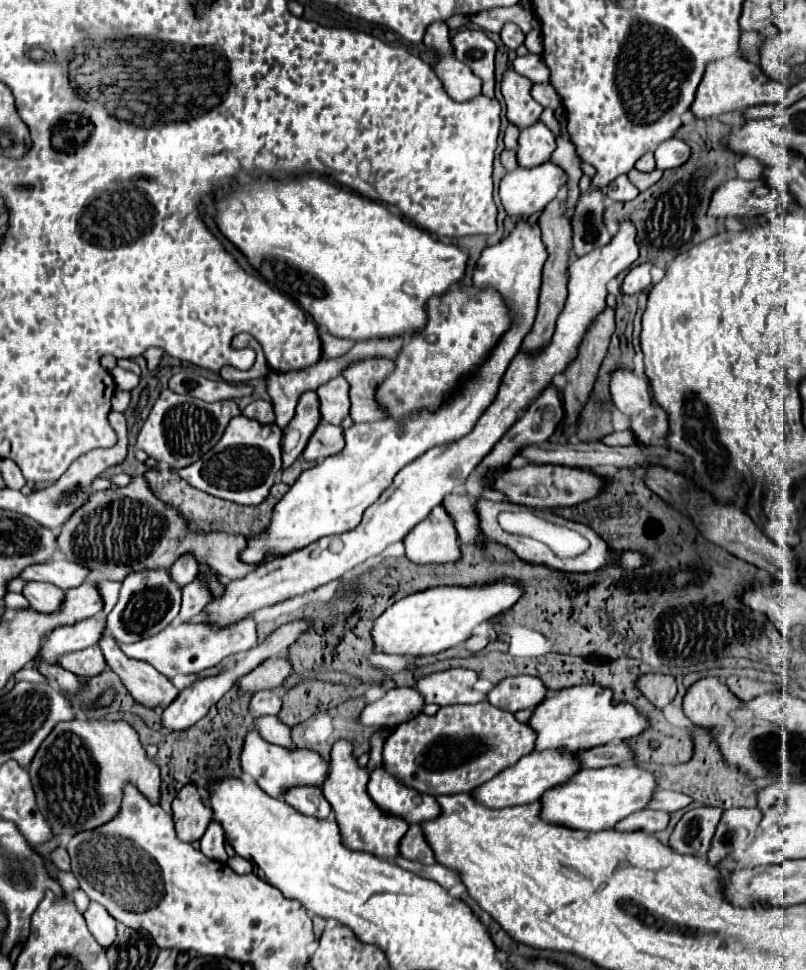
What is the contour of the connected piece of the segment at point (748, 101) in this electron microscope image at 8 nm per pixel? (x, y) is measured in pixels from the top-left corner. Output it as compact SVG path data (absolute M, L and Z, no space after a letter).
M730 55L726 59L714 61L706 67L706 73L698 85L696 99L690 107L690 111L700 119L708 119L708 117L718 117L722 113L728 113L728 111L748 109L748 107L762 105L762 103L778 105L778 103L784 103L784 99L786 99L786 87L780 81L766 77L764 71L760 69L760 65L746 61L740 55Z

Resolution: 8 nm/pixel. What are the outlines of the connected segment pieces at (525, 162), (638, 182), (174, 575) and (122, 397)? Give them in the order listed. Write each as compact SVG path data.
M534 123L534 127L526 127L520 131L518 141L518 163L522 167L534 167L550 159L556 149L554 133L542 123Z
M638 169L628 171L628 179L630 179L630 181L632 181L640 191L652 187L660 177L662 177L662 171L660 171L660 169L650 171L650 173L642 173L642 171L638 171Z
M192 553L180 555L178 561L170 567L170 579L174 579L174 583L178 583L180 587L184 587L186 583L190 583L198 573L198 561Z
M116 389L114 397L112 397L112 409L114 411L124 411L128 407L128 403L130 403L130 393Z

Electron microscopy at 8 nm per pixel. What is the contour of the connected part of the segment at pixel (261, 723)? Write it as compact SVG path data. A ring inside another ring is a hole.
M262 717L258 719L258 733L274 743L274 745L282 745L282 747L294 747L290 741L290 727L284 725L278 717Z

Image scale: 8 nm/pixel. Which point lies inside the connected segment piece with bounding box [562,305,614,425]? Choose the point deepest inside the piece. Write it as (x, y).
(580, 374)

